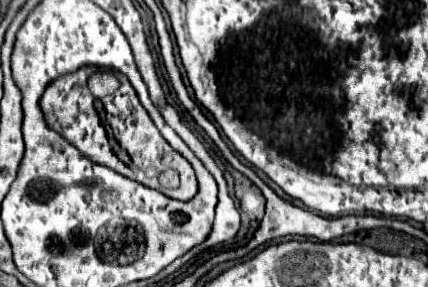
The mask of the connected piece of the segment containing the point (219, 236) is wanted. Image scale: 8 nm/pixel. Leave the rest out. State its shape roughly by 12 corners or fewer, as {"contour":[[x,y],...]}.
{"contour":[[218,168],[218,206],[212,234],[194,246],[184,258],[218,246],[236,236],[240,214],[228,194],[226,180]]}

